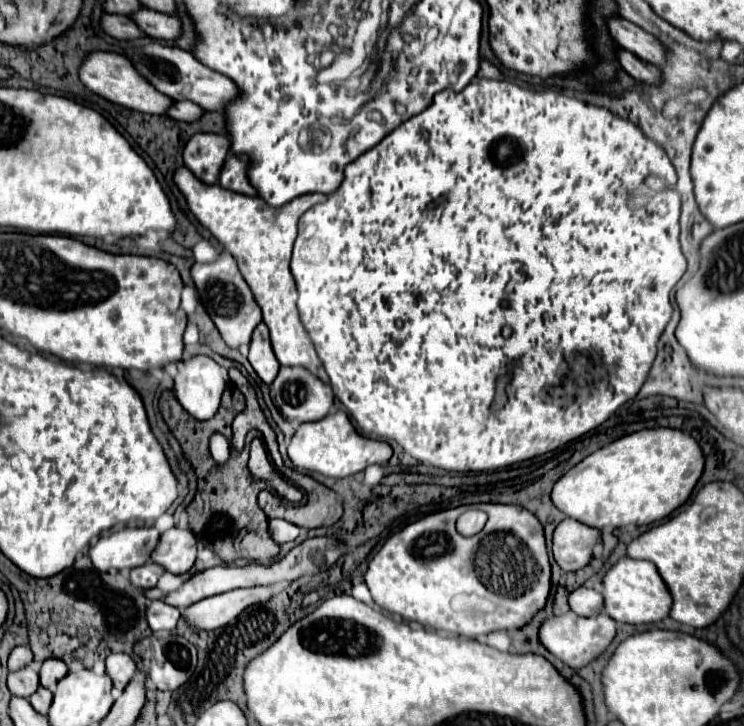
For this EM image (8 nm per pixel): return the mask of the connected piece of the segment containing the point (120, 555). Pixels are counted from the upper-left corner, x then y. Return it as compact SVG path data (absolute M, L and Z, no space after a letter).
M124 528L110 536L100 538L90 548L90 560L96 570L108 572L112 568L136 568L148 562L150 552L158 544L160 532L150 528Z

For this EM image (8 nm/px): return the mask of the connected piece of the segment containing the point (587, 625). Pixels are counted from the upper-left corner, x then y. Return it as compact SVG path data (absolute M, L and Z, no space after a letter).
M566 612L562 616L550 616L548 620L542 622L538 630L540 644L570 668L586 666L590 660L594 660L598 654L604 652L604 648L612 642L614 636L616 636L616 622L604 612L590 618L576 616L574 612Z

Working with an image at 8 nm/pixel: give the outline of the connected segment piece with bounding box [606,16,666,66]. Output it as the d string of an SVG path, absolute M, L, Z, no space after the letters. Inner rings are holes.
M614 16L614 18L606 18L606 26L610 36L626 50L630 50L632 54L636 54L638 58L650 62L650 64L662 64L666 60L666 50L664 46L648 32L644 32L640 26Z

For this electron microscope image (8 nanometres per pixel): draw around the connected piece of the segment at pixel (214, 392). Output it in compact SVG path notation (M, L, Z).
M194 356L190 360L178 362L178 376L174 380L174 394L190 416L194 416L196 420L210 420L218 414L222 394L228 388L228 384L230 384L230 378L228 378L226 368L218 366L208 356Z

